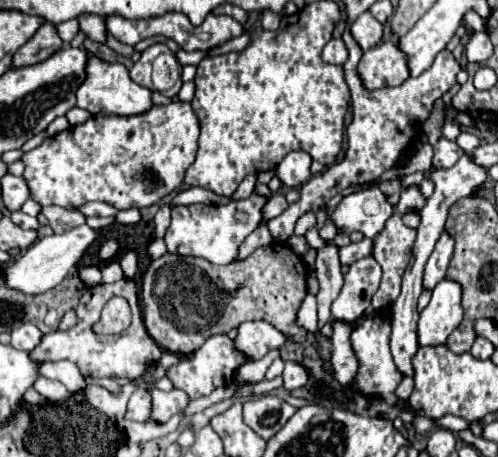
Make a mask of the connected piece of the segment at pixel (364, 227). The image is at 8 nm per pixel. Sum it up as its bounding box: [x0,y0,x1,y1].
[332,188,394,238]

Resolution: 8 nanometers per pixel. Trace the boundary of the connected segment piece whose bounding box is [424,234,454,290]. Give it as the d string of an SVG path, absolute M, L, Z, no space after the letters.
M442 234L424 268L424 288L426 290L432 290L446 276L446 268L452 258L452 248L454 248L452 238L448 234Z

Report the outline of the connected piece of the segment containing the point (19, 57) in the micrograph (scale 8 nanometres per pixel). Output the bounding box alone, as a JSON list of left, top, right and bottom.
[14,22,62,66]

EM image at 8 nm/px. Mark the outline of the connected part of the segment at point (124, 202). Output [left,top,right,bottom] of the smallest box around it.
[22,100,198,210]

